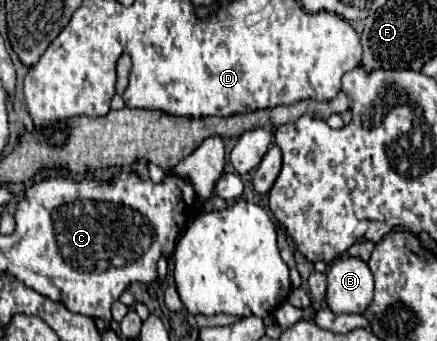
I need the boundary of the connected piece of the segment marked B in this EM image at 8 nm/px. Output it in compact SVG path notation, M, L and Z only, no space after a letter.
M341 256L327 272L327 306L335 314L363 314L373 300L373 274L361 258Z

